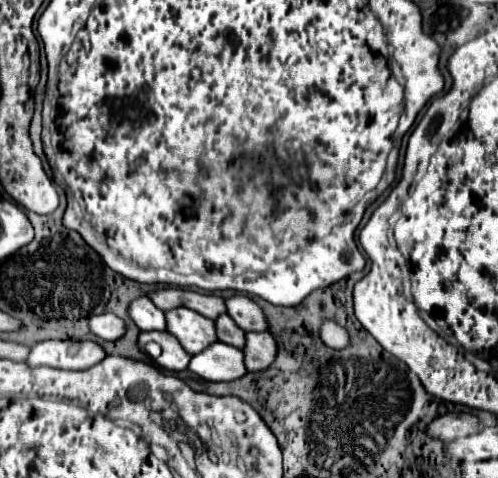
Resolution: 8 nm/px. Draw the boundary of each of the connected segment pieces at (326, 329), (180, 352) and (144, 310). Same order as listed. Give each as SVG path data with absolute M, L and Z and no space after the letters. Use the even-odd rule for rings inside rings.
M325 322L321 326L321 338L327 346L343 350L349 344L349 334L337 322Z
M141 332L139 336L139 346L143 348L147 342L155 342L161 346L161 356L155 360L161 368L165 370L185 370L189 366L191 356L185 352L185 348L177 342L177 338L169 332Z
M141 296L131 302L129 316L135 320L139 330L167 330L165 312L159 310L147 296Z

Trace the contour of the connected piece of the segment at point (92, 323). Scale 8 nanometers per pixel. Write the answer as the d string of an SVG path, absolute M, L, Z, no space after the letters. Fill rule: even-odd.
M105 312L105 314L99 314L99 316L93 316L89 320L89 328L93 334L97 334L99 338L103 340L117 340L125 334L127 326L125 326L125 320L111 314L111 312Z

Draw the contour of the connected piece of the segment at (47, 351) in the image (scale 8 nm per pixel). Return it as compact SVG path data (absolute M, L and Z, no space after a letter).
M45 340L31 348L29 366L51 366L61 370L85 370L105 358L105 350L97 342L79 340Z

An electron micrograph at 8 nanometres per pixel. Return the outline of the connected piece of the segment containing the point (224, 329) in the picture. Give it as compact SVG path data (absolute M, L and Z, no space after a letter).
M221 314L221 318L217 318L215 324L217 324L217 336L221 342L237 346L237 348L245 346L245 332L233 322L229 314Z

